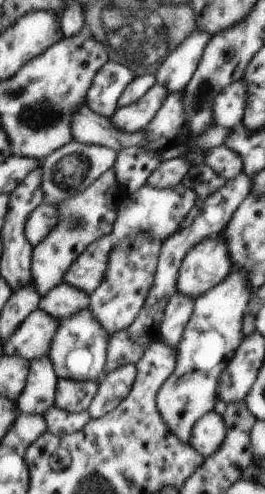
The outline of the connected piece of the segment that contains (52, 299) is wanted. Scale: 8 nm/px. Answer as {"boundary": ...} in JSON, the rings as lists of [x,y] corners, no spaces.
{"boundary":[[[63,282],[41,297],[38,307],[56,319],[62,319],[87,309],[89,305],[90,295]]]}

